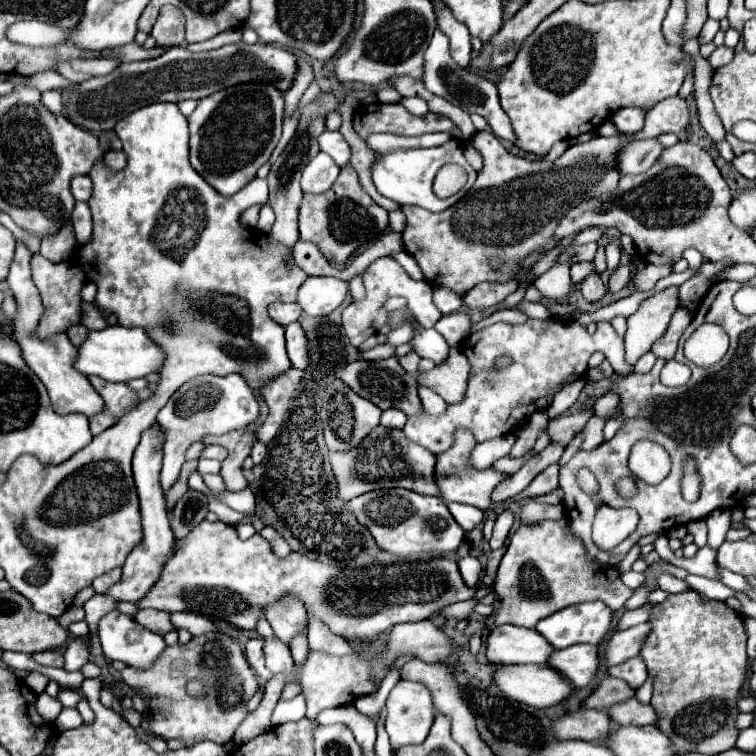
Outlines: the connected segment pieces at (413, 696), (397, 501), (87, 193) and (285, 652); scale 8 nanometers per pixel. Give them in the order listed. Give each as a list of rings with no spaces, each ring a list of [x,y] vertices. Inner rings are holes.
[[[400,679],[398,685],[390,691],[386,705],[388,705],[386,731],[390,735],[390,743],[392,743],[394,751],[404,747],[404,745],[420,745],[428,737],[428,731],[434,723],[436,709],[434,709],[434,703],[432,703],[432,695],[430,695],[430,691],[424,683]]]
[[[380,489],[354,497],[346,503],[346,507],[370,529],[382,549],[402,555],[404,559],[424,559],[452,553],[464,537],[464,531],[456,525],[456,521],[452,521],[450,511],[440,497],[418,495],[408,489]]]
[[[86,175],[72,179],[72,195],[76,201],[88,201],[92,197],[92,181]]]
[[[266,639],[264,653],[266,653],[266,667],[270,669],[272,675],[288,677],[292,673],[294,661],[292,661],[292,655],[290,655],[290,649],[280,639],[276,639],[276,641]]]

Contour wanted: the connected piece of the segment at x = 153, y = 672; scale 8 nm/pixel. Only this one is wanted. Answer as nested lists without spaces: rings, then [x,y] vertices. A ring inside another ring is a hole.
[[[208,633],[192,637],[188,645],[178,643],[166,647],[152,667],[126,667],[120,677],[150,701],[146,717],[150,731],[162,739],[180,739],[188,743],[188,747],[202,741],[214,741],[218,745],[230,743],[236,727],[248,715],[244,709],[246,701],[260,689],[240,645],[224,633]],[[190,679],[198,679],[208,687],[206,699],[192,699],[186,693]]]

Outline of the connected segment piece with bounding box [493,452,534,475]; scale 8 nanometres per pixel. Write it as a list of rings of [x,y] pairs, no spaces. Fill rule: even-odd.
[[[530,452],[527,455],[519,458],[501,458],[493,464],[493,468],[498,471],[506,472],[512,475],[516,473],[524,465],[524,463],[528,461],[528,459],[531,459],[532,455],[534,455],[534,453]]]

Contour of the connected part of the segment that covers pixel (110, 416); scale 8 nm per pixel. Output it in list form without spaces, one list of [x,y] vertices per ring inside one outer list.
[[[96,375],[90,377],[90,383],[98,389],[102,399],[106,401],[104,413],[98,413],[96,417],[90,419],[90,431],[94,435],[112,427],[122,415],[126,415],[130,409],[134,409],[140,401],[136,391],[132,391],[126,383],[110,383],[110,381],[104,381],[102,377],[96,377]]]

